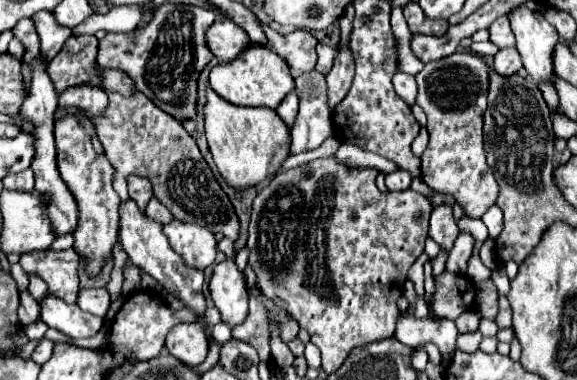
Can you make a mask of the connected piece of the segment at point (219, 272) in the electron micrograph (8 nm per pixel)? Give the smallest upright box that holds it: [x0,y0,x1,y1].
[210,258,248,326]

